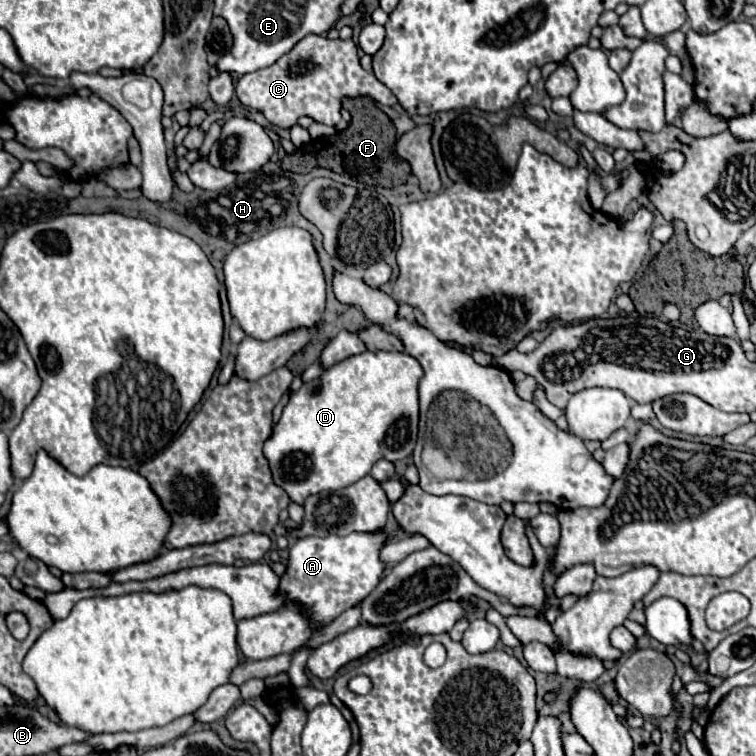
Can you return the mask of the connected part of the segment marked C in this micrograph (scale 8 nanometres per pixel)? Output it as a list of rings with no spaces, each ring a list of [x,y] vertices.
[[[307,34],[273,66],[245,74],[237,82],[235,92],[247,108],[259,110],[279,128],[291,128],[301,116],[309,116],[325,126],[335,126],[341,120],[341,100],[345,96],[371,96],[381,104],[397,104],[395,94],[381,84],[373,72],[361,68],[353,40],[329,40],[319,34]]]

